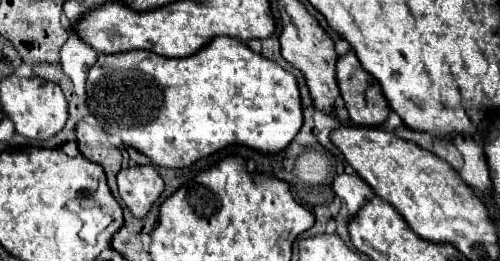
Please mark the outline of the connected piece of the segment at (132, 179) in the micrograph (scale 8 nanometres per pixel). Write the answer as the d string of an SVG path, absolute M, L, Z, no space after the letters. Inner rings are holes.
M153 165L123 167L117 173L117 185L123 203L135 217L145 217L163 191L163 179Z

